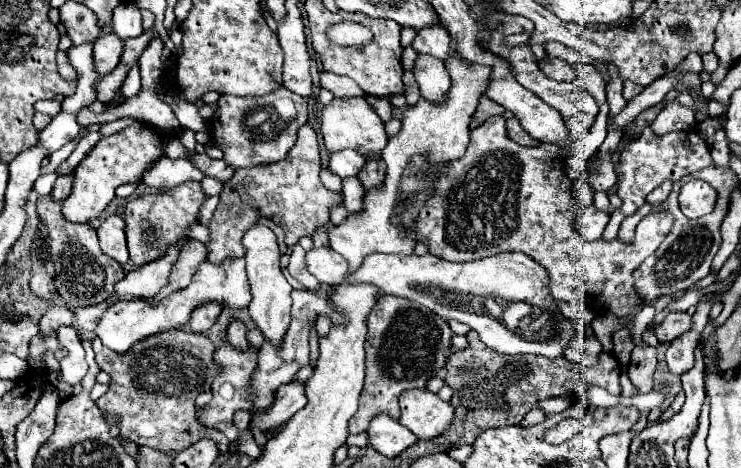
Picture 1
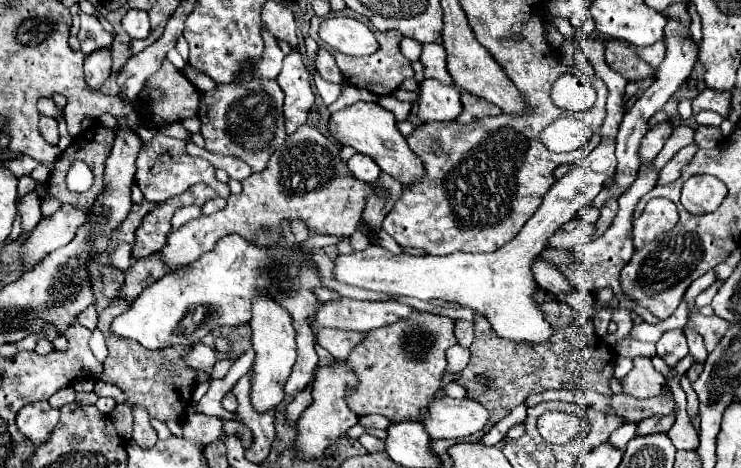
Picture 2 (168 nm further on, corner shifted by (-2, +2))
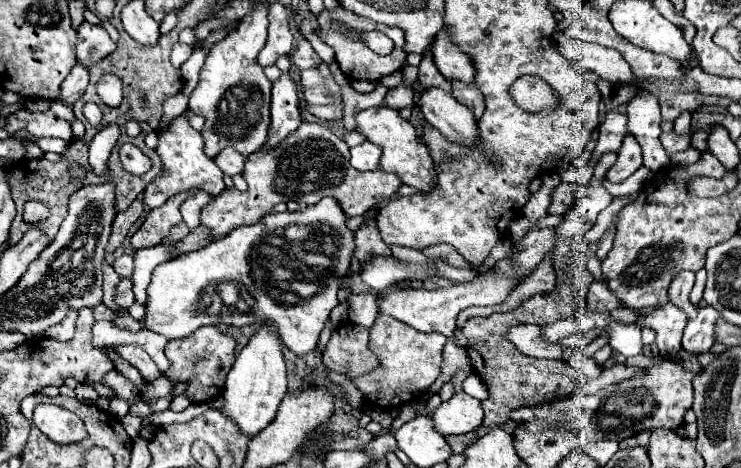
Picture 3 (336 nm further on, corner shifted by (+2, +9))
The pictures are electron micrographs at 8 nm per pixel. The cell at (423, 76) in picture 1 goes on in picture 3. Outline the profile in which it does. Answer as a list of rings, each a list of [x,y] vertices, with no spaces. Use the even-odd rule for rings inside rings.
[[[430,87],[420,97],[420,111],[424,119],[442,131],[442,135],[460,145],[476,145],[478,129],[472,111],[460,105],[452,93]]]

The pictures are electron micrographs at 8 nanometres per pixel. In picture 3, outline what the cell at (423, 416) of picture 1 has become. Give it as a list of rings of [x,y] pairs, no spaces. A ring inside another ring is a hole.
[[[464,391],[454,393],[452,399],[440,403],[440,407],[432,415],[434,427],[440,435],[460,435],[474,431],[482,425],[482,419],[482,403]]]

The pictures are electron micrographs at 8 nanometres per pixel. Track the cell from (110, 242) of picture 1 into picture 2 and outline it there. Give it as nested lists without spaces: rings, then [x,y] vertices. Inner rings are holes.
[[[118,244],[116,250],[112,252],[112,266],[126,272],[130,268],[130,250],[132,250],[132,246]]]

